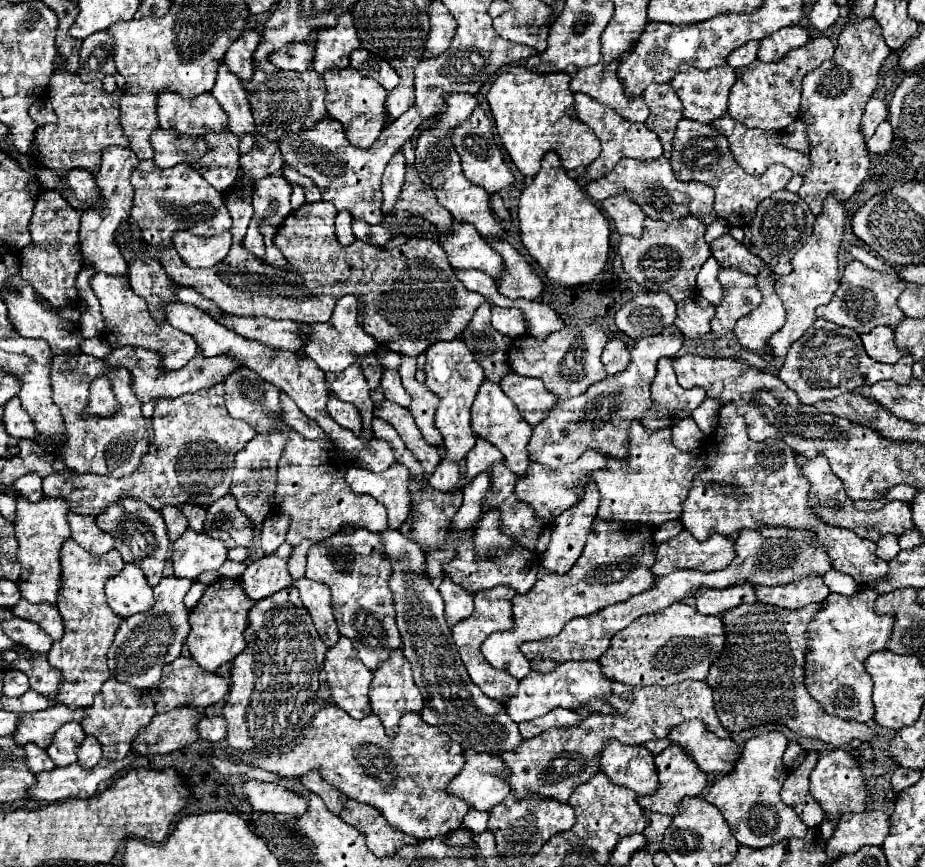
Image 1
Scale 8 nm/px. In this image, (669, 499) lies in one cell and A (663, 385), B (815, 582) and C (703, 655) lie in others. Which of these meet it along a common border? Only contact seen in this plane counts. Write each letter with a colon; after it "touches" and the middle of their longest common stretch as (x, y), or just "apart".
A: touches (652, 432)
B: apart
C: apart

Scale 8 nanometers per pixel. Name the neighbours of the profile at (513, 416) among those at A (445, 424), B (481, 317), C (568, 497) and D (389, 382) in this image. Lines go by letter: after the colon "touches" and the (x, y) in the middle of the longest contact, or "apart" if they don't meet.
A: touches (470, 411)
B: touches (491, 380)
C: touches (525, 471)
D: apart

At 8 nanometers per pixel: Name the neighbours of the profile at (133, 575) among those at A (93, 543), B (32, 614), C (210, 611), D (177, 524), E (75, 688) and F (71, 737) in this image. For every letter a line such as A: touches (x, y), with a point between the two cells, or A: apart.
A: apart
B: apart
C: apart
D: apart
E: touches (105, 595)
F: apart

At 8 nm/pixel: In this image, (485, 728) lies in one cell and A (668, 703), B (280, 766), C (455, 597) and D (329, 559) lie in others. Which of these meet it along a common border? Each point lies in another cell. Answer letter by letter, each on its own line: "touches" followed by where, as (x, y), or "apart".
A: touches (510, 749)
B: touches (441, 731)
C: touches (444, 606)
D: touches (390, 589)

